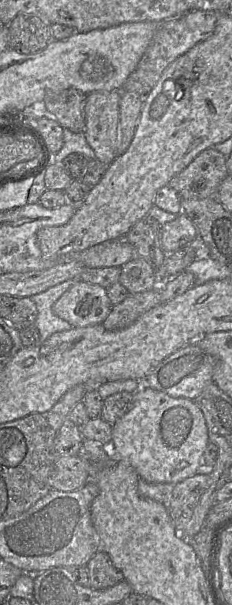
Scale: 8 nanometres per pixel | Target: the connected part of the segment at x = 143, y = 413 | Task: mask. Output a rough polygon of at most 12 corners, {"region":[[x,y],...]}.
{"region":[[144,384],[107,446],[148,483],[201,472],[201,410]]}

